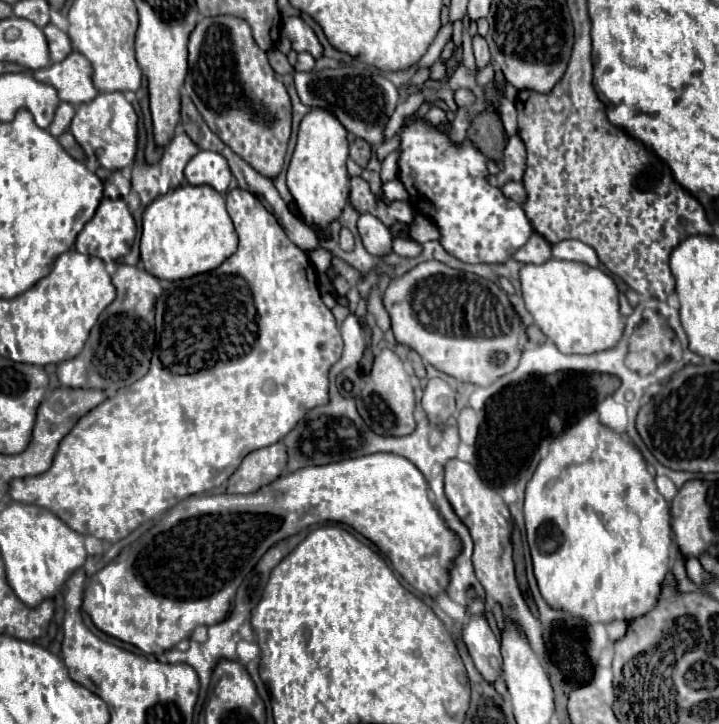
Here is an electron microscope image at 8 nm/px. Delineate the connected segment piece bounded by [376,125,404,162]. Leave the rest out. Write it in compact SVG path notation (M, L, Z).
M404 125L399 130L399 132L396 133L396 135L388 140L385 141L377 150L377 157L382 162L387 155L389 155L391 152L395 151L400 146L400 134L404 128Z

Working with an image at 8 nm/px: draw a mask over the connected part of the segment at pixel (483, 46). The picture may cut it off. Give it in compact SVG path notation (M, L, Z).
M481 36L473 38L473 52L475 52L475 60L477 60L477 68L483 70L489 62L491 62L491 54L489 54L489 46Z

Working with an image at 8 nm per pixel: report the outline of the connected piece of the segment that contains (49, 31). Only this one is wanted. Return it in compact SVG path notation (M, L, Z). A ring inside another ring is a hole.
M47 24L43 28L45 36L47 36L47 42L49 42L49 54L51 54L51 60L57 62L57 60L63 60L69 52L71 52L71 40L67 36L67 32L59 30L57 26L53 24Z

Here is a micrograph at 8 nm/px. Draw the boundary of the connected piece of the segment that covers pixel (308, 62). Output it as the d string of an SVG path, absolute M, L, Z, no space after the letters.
M301 52L295 70L297 70L297 72L309 72L313 66L315 66L315 58L313 58L309 52Z

